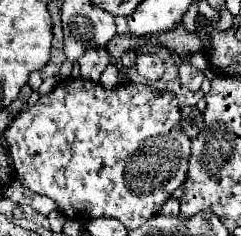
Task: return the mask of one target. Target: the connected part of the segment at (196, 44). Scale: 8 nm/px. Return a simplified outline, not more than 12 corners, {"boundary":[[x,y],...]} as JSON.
{"boundary":[[182,25],[156,35],[160,43],[186,53],[200,51],[198,33],[188,33]]}

